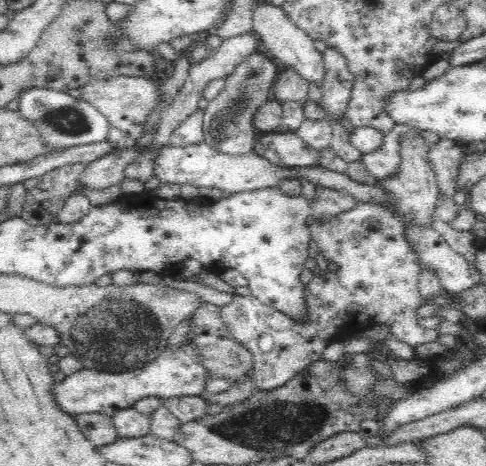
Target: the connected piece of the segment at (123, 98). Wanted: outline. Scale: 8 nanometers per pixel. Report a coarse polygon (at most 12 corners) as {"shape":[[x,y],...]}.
{"shape":[[116,76],[80,87],[109,123],[109,141],[132,147],[162,101],[150,77]]}

